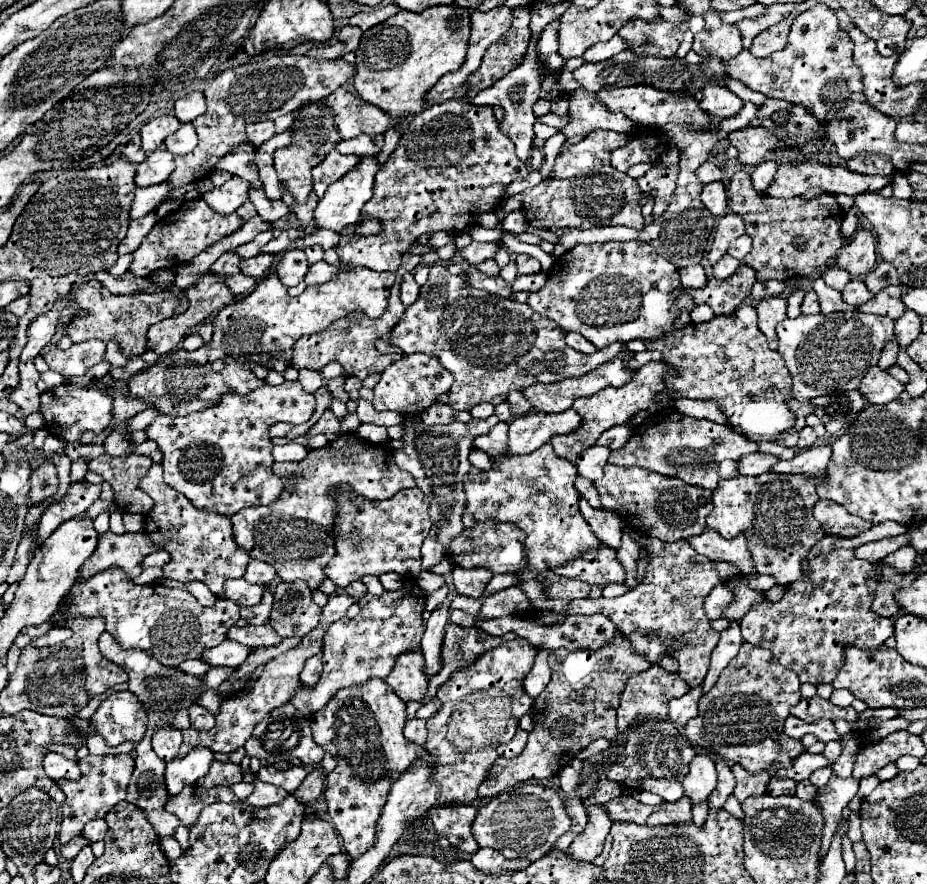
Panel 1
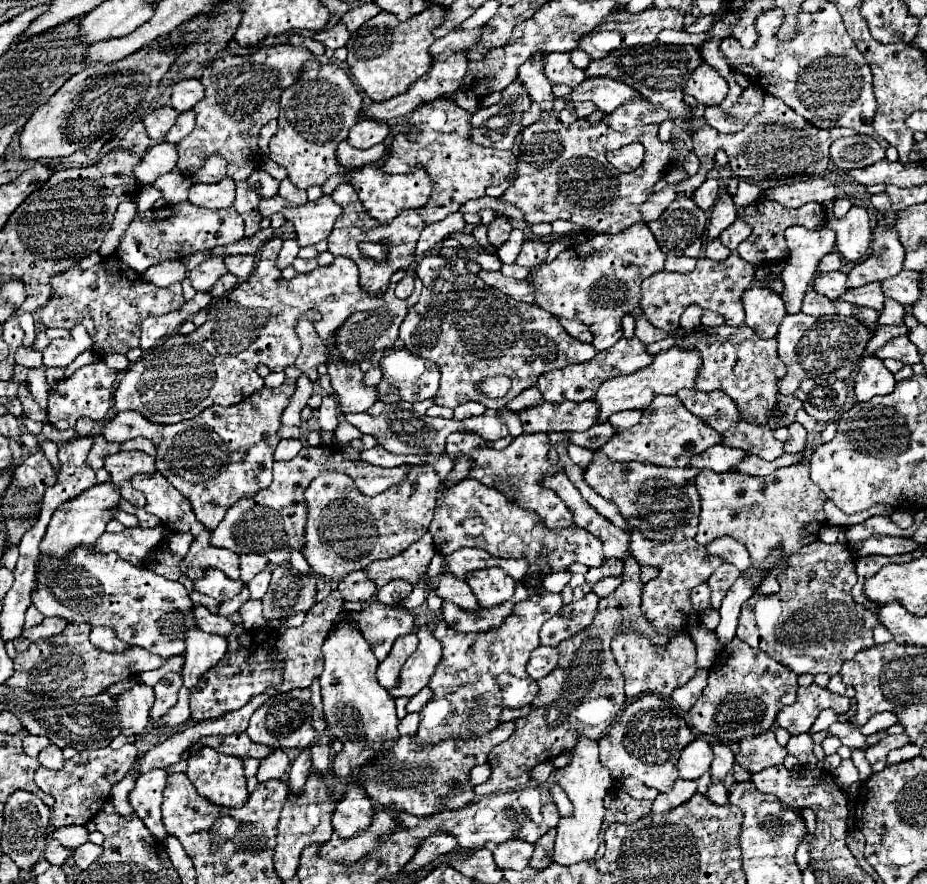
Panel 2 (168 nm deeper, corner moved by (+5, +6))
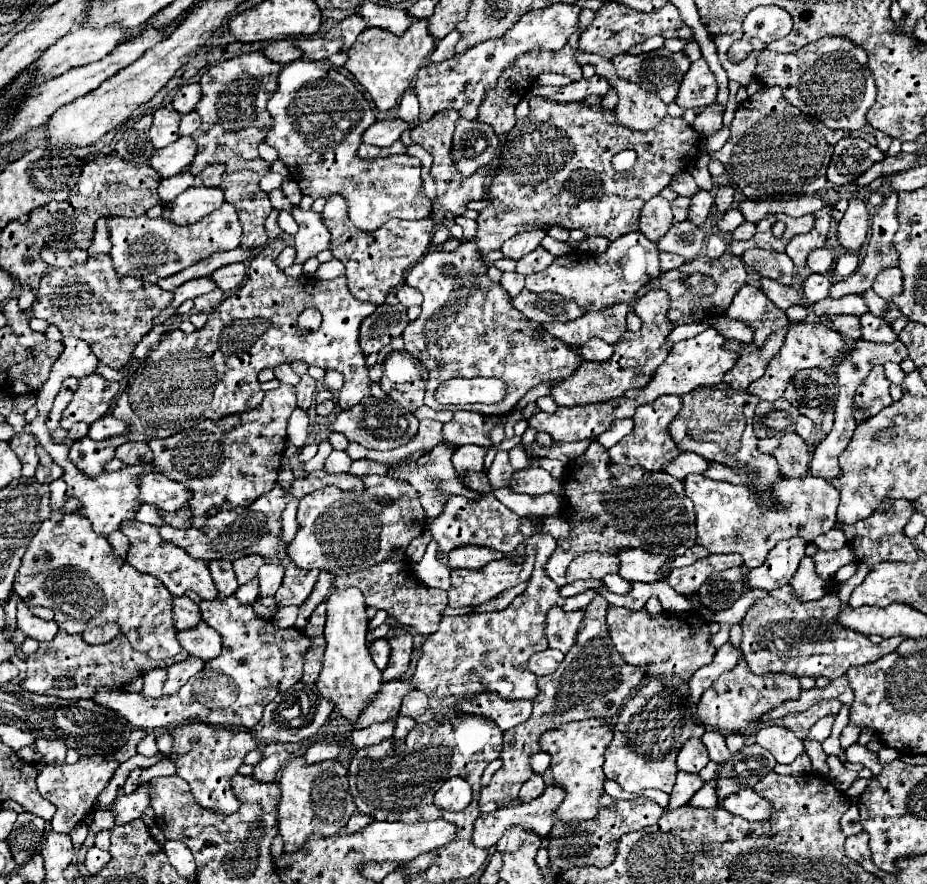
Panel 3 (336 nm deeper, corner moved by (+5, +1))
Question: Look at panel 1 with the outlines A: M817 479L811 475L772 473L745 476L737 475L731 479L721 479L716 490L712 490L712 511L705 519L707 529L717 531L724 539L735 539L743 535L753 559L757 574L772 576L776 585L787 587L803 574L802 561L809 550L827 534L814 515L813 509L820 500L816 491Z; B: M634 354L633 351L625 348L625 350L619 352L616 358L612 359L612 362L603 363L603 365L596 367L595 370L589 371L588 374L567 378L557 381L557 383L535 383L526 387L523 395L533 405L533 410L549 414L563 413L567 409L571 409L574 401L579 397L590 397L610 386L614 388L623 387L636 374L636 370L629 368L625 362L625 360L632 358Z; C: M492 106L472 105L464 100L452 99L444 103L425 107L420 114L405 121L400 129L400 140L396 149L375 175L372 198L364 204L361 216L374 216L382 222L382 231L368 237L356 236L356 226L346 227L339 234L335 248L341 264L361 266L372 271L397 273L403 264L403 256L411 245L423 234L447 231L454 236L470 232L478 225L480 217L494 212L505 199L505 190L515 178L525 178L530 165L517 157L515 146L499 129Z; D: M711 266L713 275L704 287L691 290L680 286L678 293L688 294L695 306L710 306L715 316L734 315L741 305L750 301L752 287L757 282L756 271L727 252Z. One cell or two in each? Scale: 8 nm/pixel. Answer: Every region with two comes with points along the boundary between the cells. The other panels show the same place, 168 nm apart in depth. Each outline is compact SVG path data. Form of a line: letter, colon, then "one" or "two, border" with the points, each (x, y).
A: one
B: one
C: one
D: two, border (740, 263), (726, 278), (712, 276)

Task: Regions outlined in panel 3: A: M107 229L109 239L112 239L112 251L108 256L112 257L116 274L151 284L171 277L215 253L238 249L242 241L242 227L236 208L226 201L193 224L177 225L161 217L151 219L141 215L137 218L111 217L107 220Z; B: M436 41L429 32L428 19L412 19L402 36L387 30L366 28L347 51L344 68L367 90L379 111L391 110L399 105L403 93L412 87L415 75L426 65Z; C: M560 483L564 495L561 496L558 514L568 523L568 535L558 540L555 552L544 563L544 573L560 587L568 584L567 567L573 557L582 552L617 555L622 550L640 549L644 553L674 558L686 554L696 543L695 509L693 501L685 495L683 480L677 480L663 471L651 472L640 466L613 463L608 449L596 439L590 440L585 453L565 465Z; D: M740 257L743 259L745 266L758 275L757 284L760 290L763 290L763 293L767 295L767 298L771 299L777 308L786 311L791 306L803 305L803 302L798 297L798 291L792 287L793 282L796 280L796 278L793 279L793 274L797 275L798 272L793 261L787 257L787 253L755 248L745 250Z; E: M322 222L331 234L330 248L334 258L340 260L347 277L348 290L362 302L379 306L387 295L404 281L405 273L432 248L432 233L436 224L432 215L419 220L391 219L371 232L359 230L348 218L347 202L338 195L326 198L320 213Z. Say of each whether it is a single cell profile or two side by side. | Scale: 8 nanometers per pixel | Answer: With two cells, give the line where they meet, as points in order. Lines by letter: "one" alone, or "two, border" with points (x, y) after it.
A: one
B: one
C: one
D: two, border (758, 276), (769, 277), (785, 285), (791, 285)
E: one

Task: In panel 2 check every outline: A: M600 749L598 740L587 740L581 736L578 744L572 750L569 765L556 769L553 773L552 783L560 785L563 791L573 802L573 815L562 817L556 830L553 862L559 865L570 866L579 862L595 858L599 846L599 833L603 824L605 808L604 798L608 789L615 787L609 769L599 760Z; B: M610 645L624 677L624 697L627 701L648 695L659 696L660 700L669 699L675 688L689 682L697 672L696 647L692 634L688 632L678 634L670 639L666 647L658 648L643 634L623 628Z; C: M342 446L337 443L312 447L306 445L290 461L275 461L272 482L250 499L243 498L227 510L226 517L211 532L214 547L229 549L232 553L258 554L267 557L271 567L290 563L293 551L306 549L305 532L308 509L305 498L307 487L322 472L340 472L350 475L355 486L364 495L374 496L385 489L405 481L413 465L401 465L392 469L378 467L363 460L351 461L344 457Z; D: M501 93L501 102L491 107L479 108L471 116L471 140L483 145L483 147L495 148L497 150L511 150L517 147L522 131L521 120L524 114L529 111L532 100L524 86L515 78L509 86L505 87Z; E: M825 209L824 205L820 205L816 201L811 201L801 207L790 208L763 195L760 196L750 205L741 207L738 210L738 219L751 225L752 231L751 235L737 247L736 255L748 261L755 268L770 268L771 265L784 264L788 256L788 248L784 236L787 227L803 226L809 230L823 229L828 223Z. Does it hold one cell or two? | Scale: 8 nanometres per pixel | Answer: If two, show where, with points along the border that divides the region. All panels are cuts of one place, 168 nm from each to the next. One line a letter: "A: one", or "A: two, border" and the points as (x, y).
A: one
B: one
C: one
D: one
E: one

